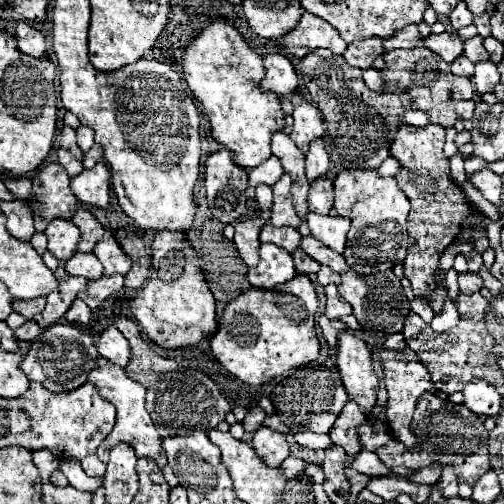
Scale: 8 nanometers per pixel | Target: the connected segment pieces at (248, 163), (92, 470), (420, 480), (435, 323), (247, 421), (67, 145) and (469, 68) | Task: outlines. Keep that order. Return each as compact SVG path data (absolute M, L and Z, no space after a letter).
M216 18L206 28L202 28L190 40L190 44L184 48L182 66L184 66L184 78L188 82L188 88L192 90L196 100L206 110L206 116L212 126L212 138L236 154L236 164L240 164L244 168L254 168L254 166L262 164L266 158L270 158L272 156L272 152L270 152L272 134L286 128L284 112L280 106L280 98L274 92L260 90L260 80L264 78L262 56L258 56L256 50L248 46L248 42L234 28L234 24L228 18Z
M86 456L80 463L88 476L102 476L104 470L106 470L106 466L96 456Z
M432 466L432 468L418 470L418 472L410 474L410 476L406 476L406 480L408 480L408 482L414 482L414 484L428 484L428 486L432 486L432 484L438 482L440 474L442 474L442 468Z
M446 298L444 300L444 308L440 310L440 314L434 316L434 320L432 320L430 326L432 326L434 332L448 332L458 324L459 320L460 315L458 310L454 308L452 300Z
M253 408L251 409L245 416L244 422L244 430L246 432L254 432L256 428L260 428L260 424L262 424L262 420L266 418L266 414L264 414L264 410L261 408Z
M64 126L64 128L62 128L60 146L62 146L64 150L68 150L72 156L76 156L76 158L82 162L84 152L82 152L82 150L78 148L78 144L76 144L76 132L74 132L74 128L70 128L70 126Z
M458 56L450 64L450 68L452 68L452 74L456 74L456 76L472 76L472 72L474 72L474 64L466 56Z

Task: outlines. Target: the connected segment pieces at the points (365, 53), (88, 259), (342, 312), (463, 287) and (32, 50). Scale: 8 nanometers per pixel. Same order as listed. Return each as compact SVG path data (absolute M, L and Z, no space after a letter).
M368 38L368 40L356 40L352 44L348 44L346 52L342 54L346 58L348 64L352 66L358 66L362 70L370 70L374 60L378 56L384 54L384 46L382 46L382 38Z
M74 252L72 258L66 260L66 272L72 276L82 276L86 280L96 280L102 276L104 268L94 252Z
M328 284L326 288L324 288L324 292L326 292L326 316L328 318L342 318L342 316L346 316L346 314L352 314L352 308L350 308L350 304L344 300L344 298L340 298L338 296L338 290L336 290L336 284Z
M464 272L464 274L458 274L458 284L460 284L460 292L462 294L474 294L482 288L482 280L478 274L472 274L472 272Z
M18 22L16 26L16 38L18 38L18 50L24 54L30 54L34 58L42 58L46 52L46 42L40 30L28 26L26 22Z

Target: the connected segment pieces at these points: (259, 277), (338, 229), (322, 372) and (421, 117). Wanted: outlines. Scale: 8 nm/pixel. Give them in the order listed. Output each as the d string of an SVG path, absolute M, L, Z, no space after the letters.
M276 244L260 246L260 264L248 270L248 282L256 288L272 290L276 284L288 282L296 276L290 252L278 248Z
M310 212L308 216L308 226L312 236L316 236L318 240L322 240L322 244L330 246L336 252L344 252L346 246L346 234L350 228L350 220L348 218L332 218L332 216L322 216L316 212Z
M302 366L292 376L284 378L282 384L274 388L274 410L286 418L290 428L306 428L316 434L328 434L332 424L338 418L338 412L348 402L348 394L340 380L338 368L322 368L322 366Z
M408 110L406 114L404 114L404 118L400 120L400 124L406 124L423 127L430 123L430 114L428 112L424 112L424 110Z

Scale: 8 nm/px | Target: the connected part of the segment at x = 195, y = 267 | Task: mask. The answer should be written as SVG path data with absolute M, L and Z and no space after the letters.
M158 232L152 242L152 268L144 288L130 304L142 332L162 348L194 346L216 332L216 298L198 264L198 252L182 232Z

